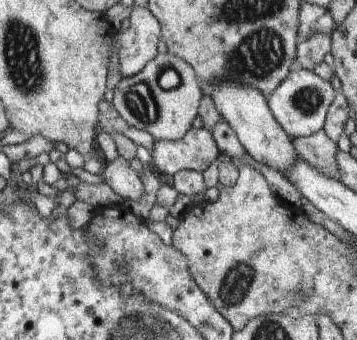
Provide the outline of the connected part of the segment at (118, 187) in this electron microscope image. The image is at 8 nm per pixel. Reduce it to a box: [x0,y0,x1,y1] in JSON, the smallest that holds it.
[99,156,145,200]

